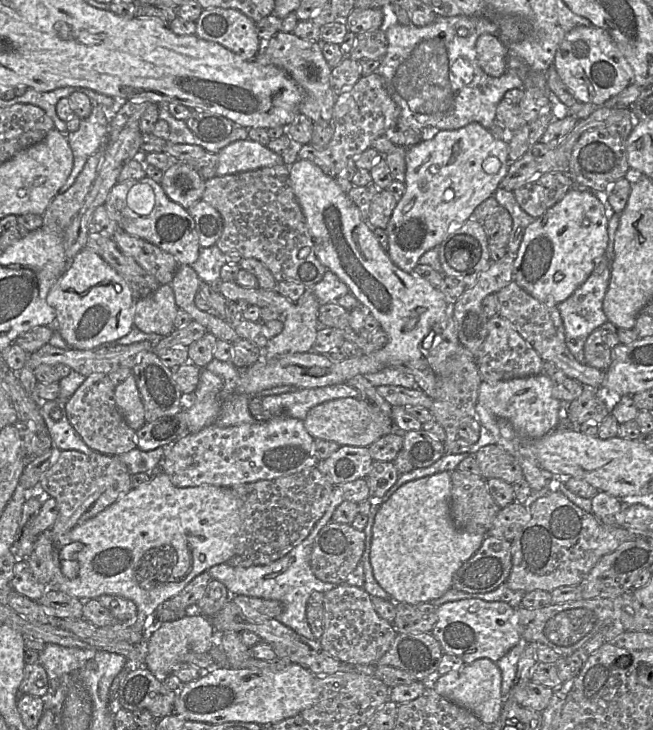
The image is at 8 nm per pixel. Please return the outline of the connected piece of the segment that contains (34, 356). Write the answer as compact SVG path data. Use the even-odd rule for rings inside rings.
M150 341L136 342L130 345L115 345L107 343L101 347L91 350L76 350L75 348L61 349L51 344L46 344L40 349L28 355L25 366L31 370L35 370L41 364L46 364L55 367L59 364L65 364L72 370L89 376L92 373L109 374L117 369L127 367L132 369L141 359L144 353L152 350L153 343Z

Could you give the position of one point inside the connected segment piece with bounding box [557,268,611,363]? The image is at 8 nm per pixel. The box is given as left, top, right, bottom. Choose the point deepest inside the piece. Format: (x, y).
(582, 312)

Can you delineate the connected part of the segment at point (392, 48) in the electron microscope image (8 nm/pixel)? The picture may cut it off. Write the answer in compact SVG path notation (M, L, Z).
M437 16L433 23L423 27L399 23L388 27L384 31L387 50L374 73L380 76L388 94L397 104L399 122L415 131L422 131L426 127L456 130L474 122L490 129L495 119L496 107L504 94L513 88L524 88L515 71L508 68L501 76L492 77L479 65L475 48L477 39L483 34L497 35L497 32L496 19L486 16Z

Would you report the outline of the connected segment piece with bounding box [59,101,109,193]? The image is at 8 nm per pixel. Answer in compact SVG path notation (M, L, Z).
M93 101L89 117L81 119L78 130L66 134L73 152L74 164L71 174L59 190L59 193L65 192L73 185L88 158L95 154L105 143L108 125L109 122L104 115L102 106Z

